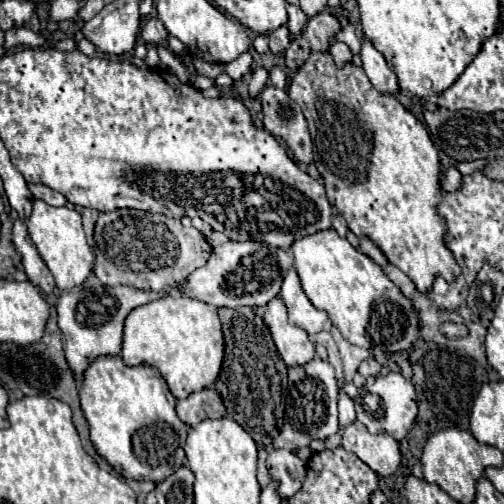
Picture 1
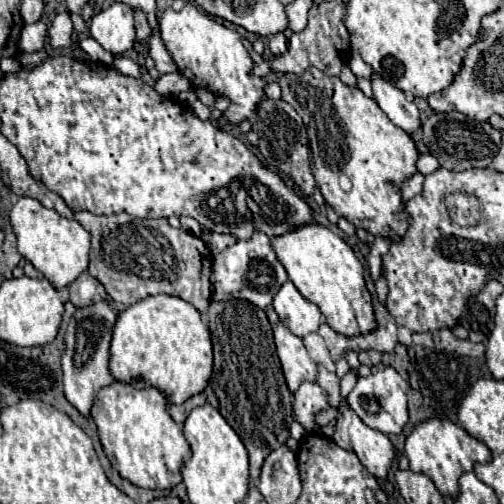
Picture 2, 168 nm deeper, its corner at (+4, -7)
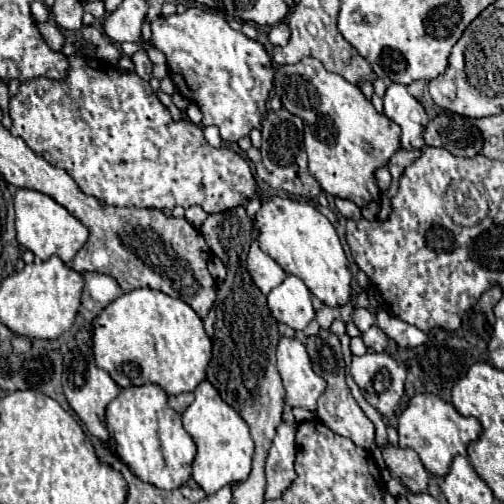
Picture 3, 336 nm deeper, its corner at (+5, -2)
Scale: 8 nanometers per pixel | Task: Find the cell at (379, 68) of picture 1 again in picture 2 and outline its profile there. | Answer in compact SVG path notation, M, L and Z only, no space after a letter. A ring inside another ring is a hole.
M378 75L372 77L372 89L376 103L394 125L404 129L408 135L414 135L420 129L420 111L404 97L400 89L382 81Z

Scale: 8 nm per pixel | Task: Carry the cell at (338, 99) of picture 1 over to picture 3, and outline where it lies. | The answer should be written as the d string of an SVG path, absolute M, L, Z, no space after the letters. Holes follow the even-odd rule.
M303 58L293 66L279 66L273 84L283 106L303 118L309 172L321 188L331 196L355 202L359 208L377 202L379 186L375 172L387 166L389 158L401 148L399 126L385 114L379 114L355 84L327 72L315 58Z

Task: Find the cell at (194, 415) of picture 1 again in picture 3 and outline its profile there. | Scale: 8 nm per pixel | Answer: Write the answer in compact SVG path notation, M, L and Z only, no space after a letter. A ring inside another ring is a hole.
M189 392L189 394L169 396L169 406L171 406L175 412L179 412L179 414L183 414L183 410L185 410L191 402L193 402L193 394L191 394L191 392Z

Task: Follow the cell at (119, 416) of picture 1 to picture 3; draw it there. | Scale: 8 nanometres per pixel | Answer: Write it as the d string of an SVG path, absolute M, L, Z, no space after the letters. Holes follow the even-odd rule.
M155 384L123 388L117 398L109 402L105 422L115 442L115 454L143 482L173 490L191 478L195 442L181 426L181 416L169 408L163 388Z

